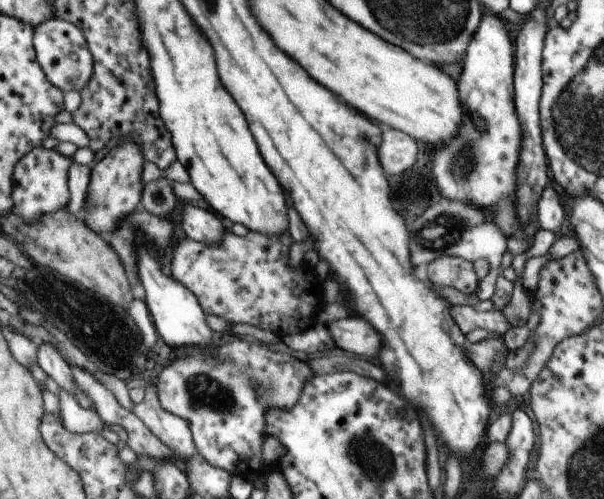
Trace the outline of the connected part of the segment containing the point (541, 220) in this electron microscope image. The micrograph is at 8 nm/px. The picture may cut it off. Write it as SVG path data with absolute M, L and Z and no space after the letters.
M552 183L541 190L536 202L535 218L541 230L557 234L565 218L560 191Z

